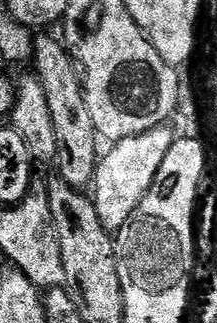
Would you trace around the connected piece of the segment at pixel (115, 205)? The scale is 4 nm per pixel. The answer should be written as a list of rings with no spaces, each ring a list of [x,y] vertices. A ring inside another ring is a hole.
[[[170,124],[158,125],[144,133],[129,136],[116,141],[111,150],[104,152],[95,168],[93,182],[93,200],[97,207],[97,215],[101,215],[101,223],[109,231],[117,231],[137,211],[137,203],[145,199],[151,190],[153,179],[157,179],[157,171],[161,171],[161,163],[165,163],[165,155],[169,155],[169,147],[177,140],[177,133],[171,130]]]

